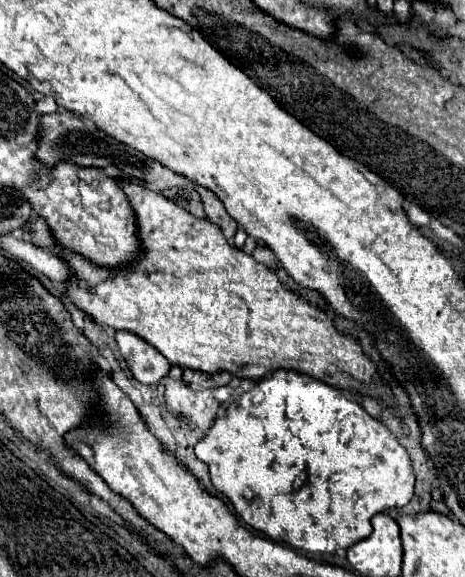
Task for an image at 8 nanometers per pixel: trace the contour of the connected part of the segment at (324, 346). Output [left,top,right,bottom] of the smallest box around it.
[31,182,377,396]

